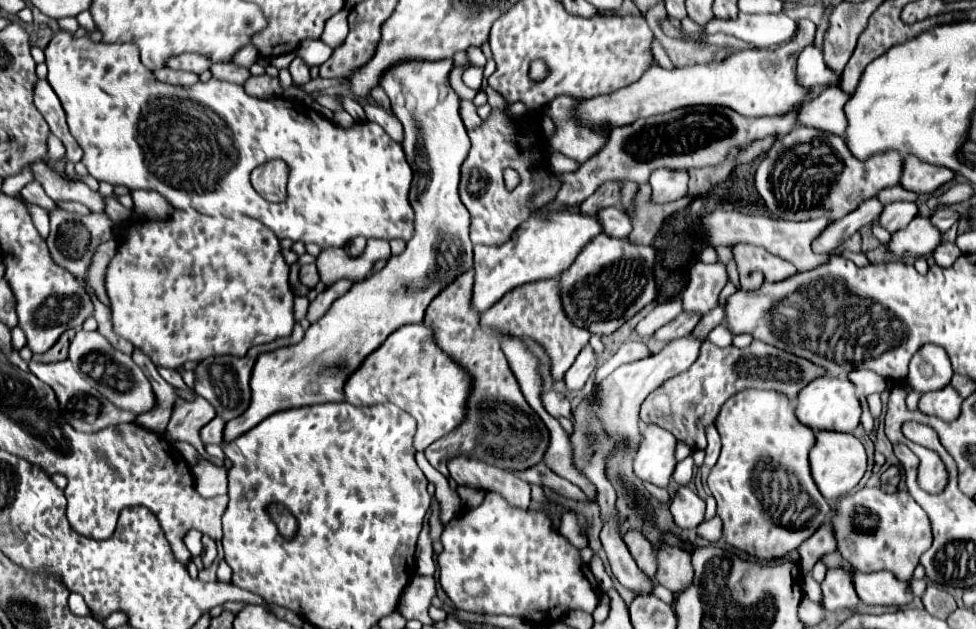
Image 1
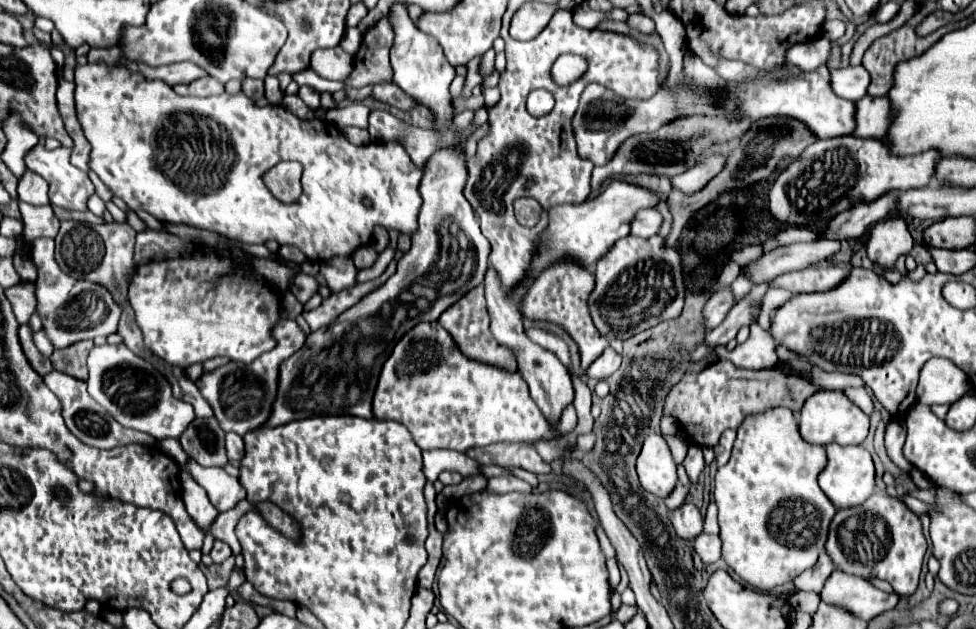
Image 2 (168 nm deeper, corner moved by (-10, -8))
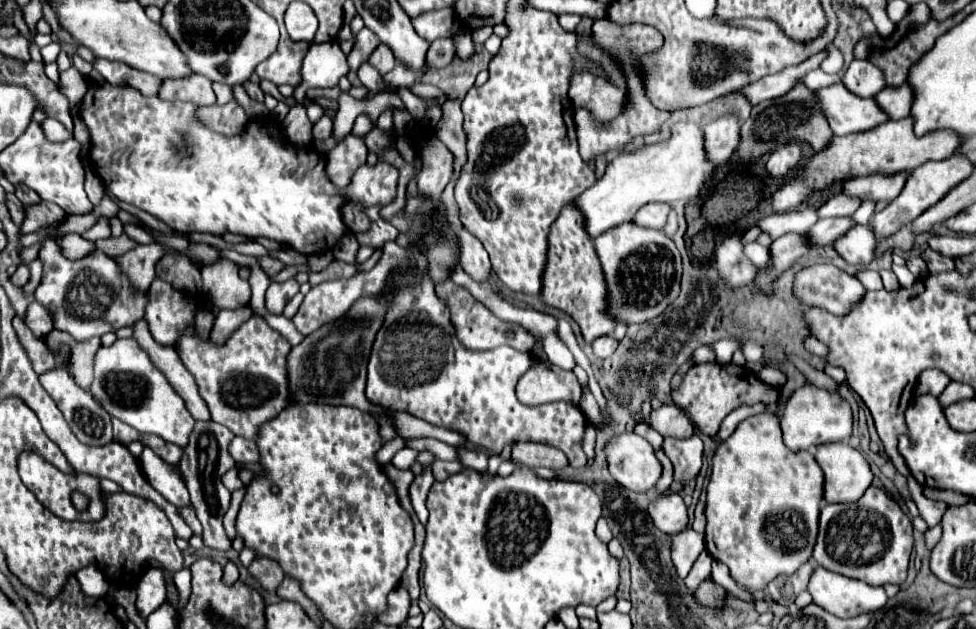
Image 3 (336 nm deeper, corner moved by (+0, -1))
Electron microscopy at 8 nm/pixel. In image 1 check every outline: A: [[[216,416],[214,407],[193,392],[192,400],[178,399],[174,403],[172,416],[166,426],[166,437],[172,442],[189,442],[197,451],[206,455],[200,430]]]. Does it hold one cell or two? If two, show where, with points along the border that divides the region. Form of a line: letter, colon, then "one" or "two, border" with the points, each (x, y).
A: one

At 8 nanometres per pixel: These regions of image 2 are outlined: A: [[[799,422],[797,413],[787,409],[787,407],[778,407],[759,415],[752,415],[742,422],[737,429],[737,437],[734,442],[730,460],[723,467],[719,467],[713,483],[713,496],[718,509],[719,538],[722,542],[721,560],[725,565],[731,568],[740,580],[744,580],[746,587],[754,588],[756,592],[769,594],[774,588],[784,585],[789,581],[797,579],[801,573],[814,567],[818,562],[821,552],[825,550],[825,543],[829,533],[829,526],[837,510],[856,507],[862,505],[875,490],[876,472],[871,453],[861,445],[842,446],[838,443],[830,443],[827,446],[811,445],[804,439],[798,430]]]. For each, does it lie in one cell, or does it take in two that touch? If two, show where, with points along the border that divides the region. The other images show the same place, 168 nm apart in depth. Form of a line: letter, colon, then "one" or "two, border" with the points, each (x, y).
A: two, border (825, 446), (827, 462), (817, 480), (821, 490), (836, 510)

